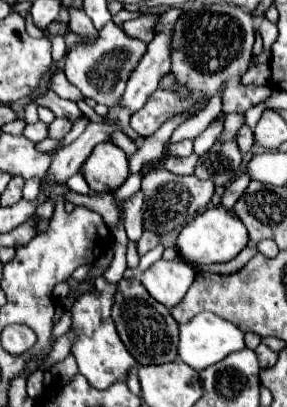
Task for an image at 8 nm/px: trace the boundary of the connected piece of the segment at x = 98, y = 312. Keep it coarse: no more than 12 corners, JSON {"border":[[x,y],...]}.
{"border":[[117,286],[95,292],[71,308],[79,372],[97,390],[125,382],[137,360],[111,320]]}

